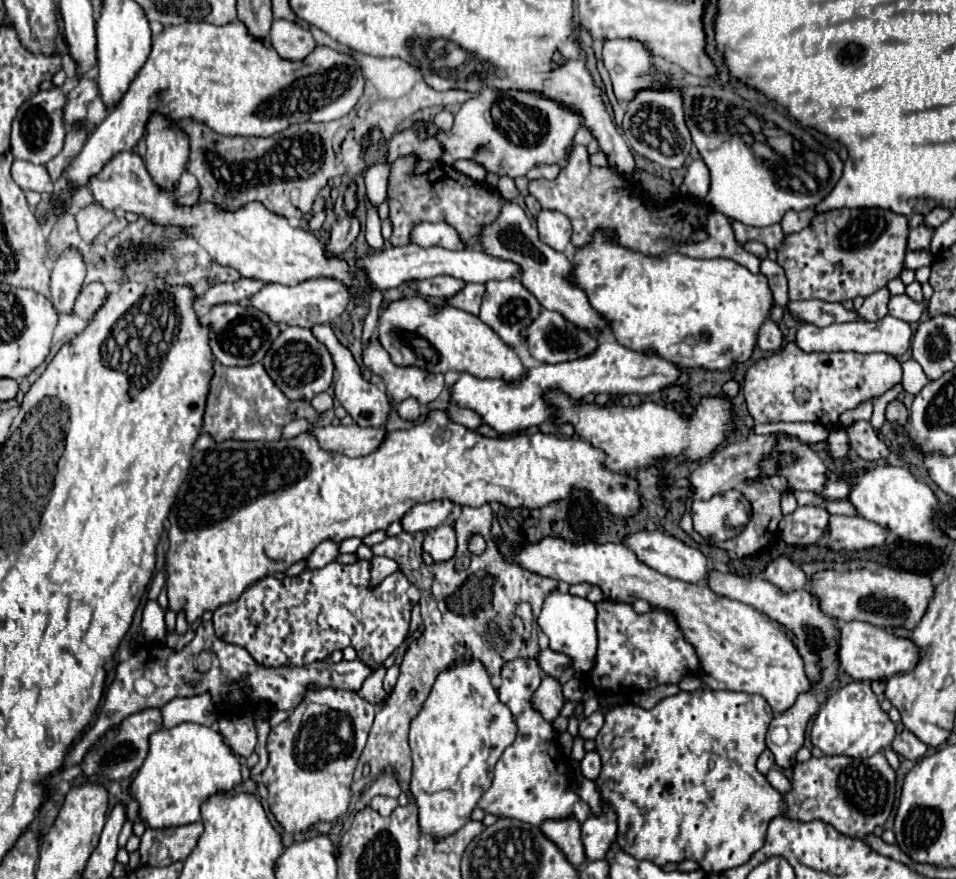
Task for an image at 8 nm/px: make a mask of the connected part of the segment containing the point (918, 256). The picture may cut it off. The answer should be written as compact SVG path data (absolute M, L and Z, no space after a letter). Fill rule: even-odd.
M914 250L914 252L908 252L906 254L906 260L904 260L904 266L906 268L912 268L912 270L918 270L922 266L930 266L932 264L932 254L928 250Z

